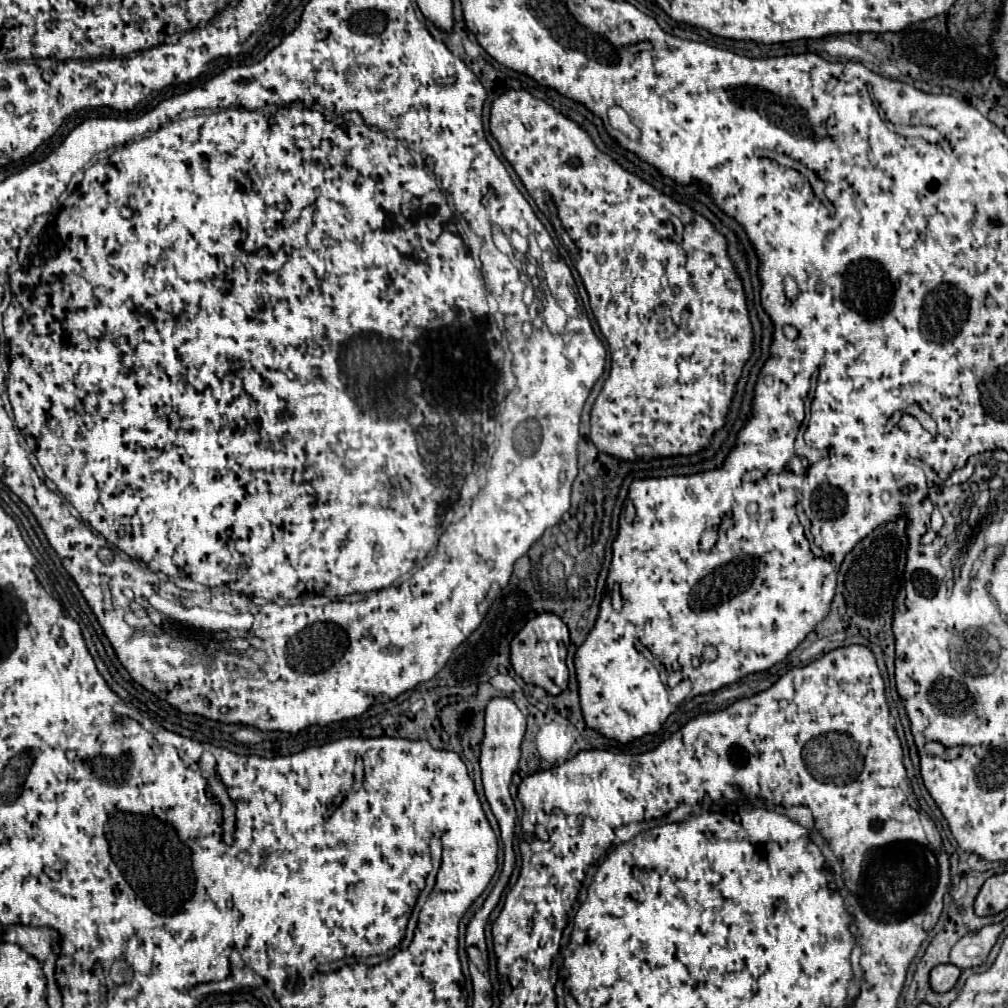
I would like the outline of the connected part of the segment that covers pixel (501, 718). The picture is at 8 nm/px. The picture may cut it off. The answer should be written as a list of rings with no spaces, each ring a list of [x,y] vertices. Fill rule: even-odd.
[[[493,698],[487,704],[487,712],[485,712],[485,738],[481,743],[481,776],[487,802],[491,804],[491,810],[493,810],[497,822],[499,822],[499,828],[501,828],[501,840],[505,844],[505,858],[503,858],[503,870],[501,870],[501,876],[499,876],[497,884],[493,886],[491,894],[487,896],[483,908],[473,916],[473,920],[467,926],[467,944],[485,944],[487,918],[489,918],[491,910],[497,906],[497,902],[499,902],[499,898],[501,898],[507,887],[509,876],[511,876],[511,872],[515,867],[513,841],[516,809],[513,798],[509,794],[509,784],[511,784],[511,776],[515,774],[519,758],[521,758],[523,736],[525,736],[525,716],[515,706],[515,702],[511,698]]]

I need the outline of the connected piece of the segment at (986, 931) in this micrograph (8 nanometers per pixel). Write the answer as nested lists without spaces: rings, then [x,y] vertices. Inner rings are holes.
[[[989,924],[979,928],[979,932],[971,932],[957,940],[957,944],[949,952],[949,962],[957,968],[973,968],[987,960],[993,944],[1003,932],[1003,924]]]

